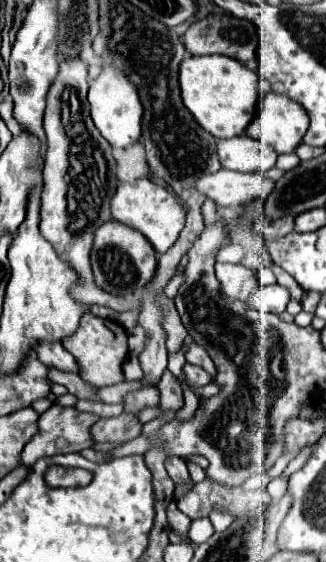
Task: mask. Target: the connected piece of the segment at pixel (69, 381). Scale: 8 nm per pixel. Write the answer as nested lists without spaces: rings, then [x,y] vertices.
[[[48,367],[48,379],[52,383],[60,383],[68,389],[68,393],[80,397],[80,399],[90,399],[96,401],[94,397],[94,387],[84,383],[80,377],[76,377],[76,373],[68,373],[68,371],[60,371],[56,367]]]

